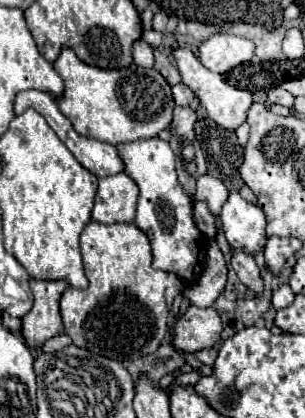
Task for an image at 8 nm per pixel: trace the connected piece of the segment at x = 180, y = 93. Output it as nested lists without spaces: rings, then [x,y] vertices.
[[[177,84],[173,86],[173,100],[177,106],[187,106],[193,100],[193,92],[185,84]]]

